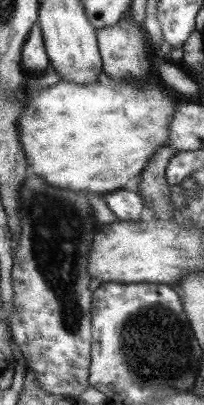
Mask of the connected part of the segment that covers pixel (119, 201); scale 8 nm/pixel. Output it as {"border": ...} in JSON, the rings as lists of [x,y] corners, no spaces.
{"border":[[[132,187],[122,188],[101,196],[108,207],[120,221],[140,222],[140,212],[144,210],[145,201]]]}

